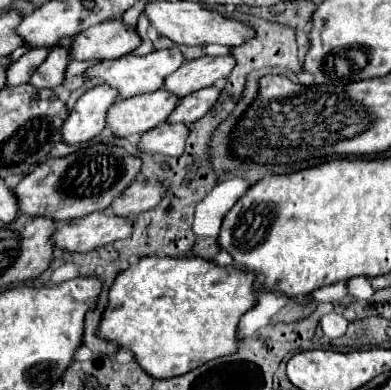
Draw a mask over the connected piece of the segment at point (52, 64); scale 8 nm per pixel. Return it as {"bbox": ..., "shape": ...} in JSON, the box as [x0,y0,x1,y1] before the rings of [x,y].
{"bbox":[32,48,70,88],"shape":[[[62,48],[50,50],[44,64],[40,64],[40,68],[36,68],[36,72],[32,74],[32,84],[36,88],[58,88],[60,84],[64,84],[68,64],[70,56],[66,50]]]}

